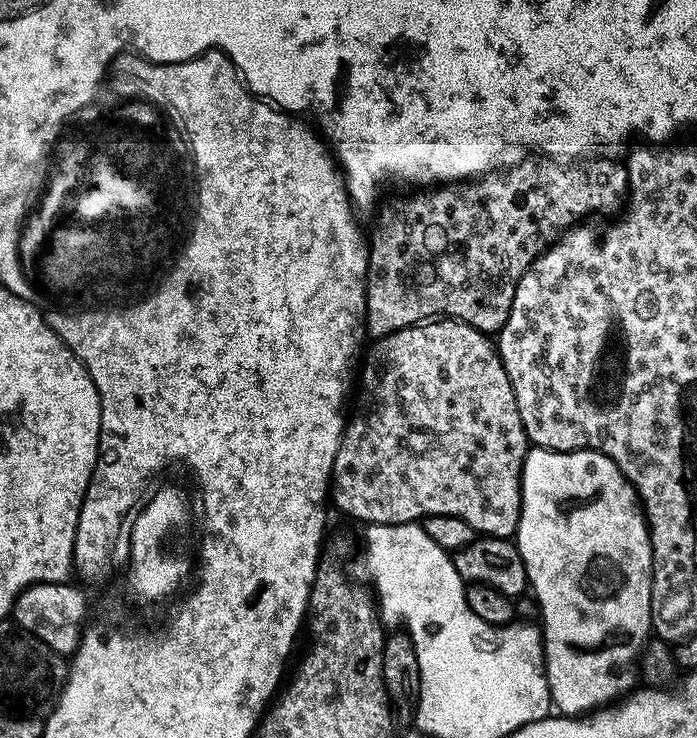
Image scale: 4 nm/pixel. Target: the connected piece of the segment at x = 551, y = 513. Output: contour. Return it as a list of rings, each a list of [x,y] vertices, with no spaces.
[[[529,447],[520,479],[520,517],[514,543],[522,562],[526,566],[528,586],[531,595],[536,595],[536,604],[540,607],[542,639],[544,642],[544,673],[548,679],[548,692],[557,713],[565,716],[583,716],[595,712],[598,708],[611,705],[628,695],[637,687],[638,665],[642,653],[653,635],[652,630],[652,539],[648,533],[648,518],[644,515],[642,501],[636,495],[636,488],[618,470],[618,466],[609,456],[601,452],[581,450],[579,452],[555,452],[549,448]]]

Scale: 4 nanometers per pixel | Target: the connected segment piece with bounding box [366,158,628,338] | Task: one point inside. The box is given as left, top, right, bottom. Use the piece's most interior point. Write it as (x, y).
(461, 250)

